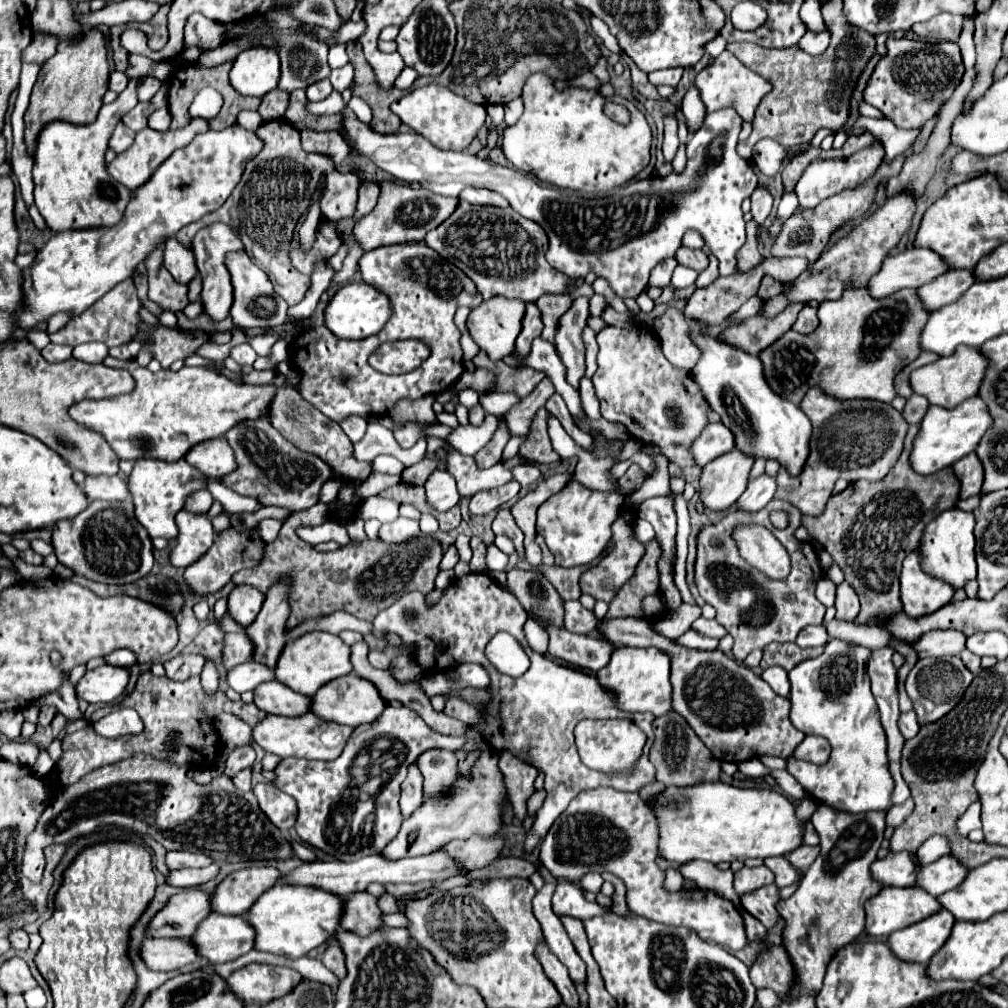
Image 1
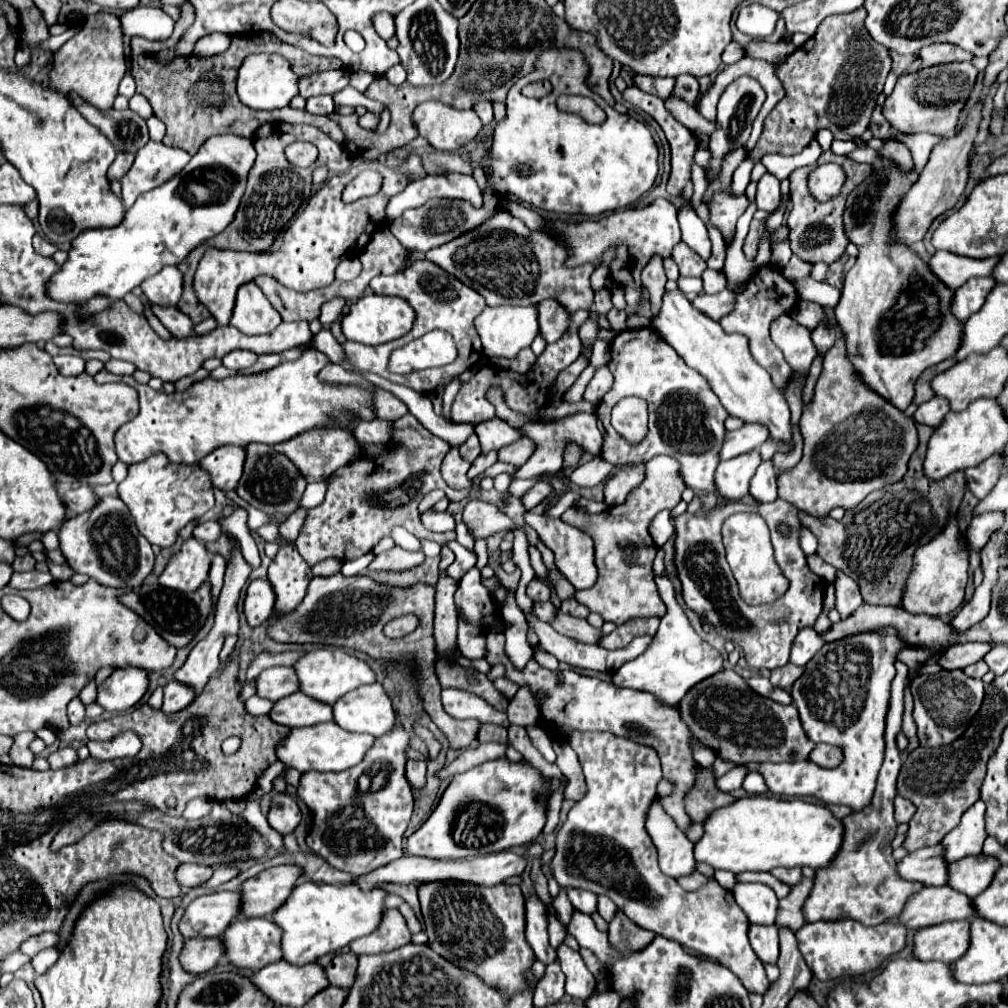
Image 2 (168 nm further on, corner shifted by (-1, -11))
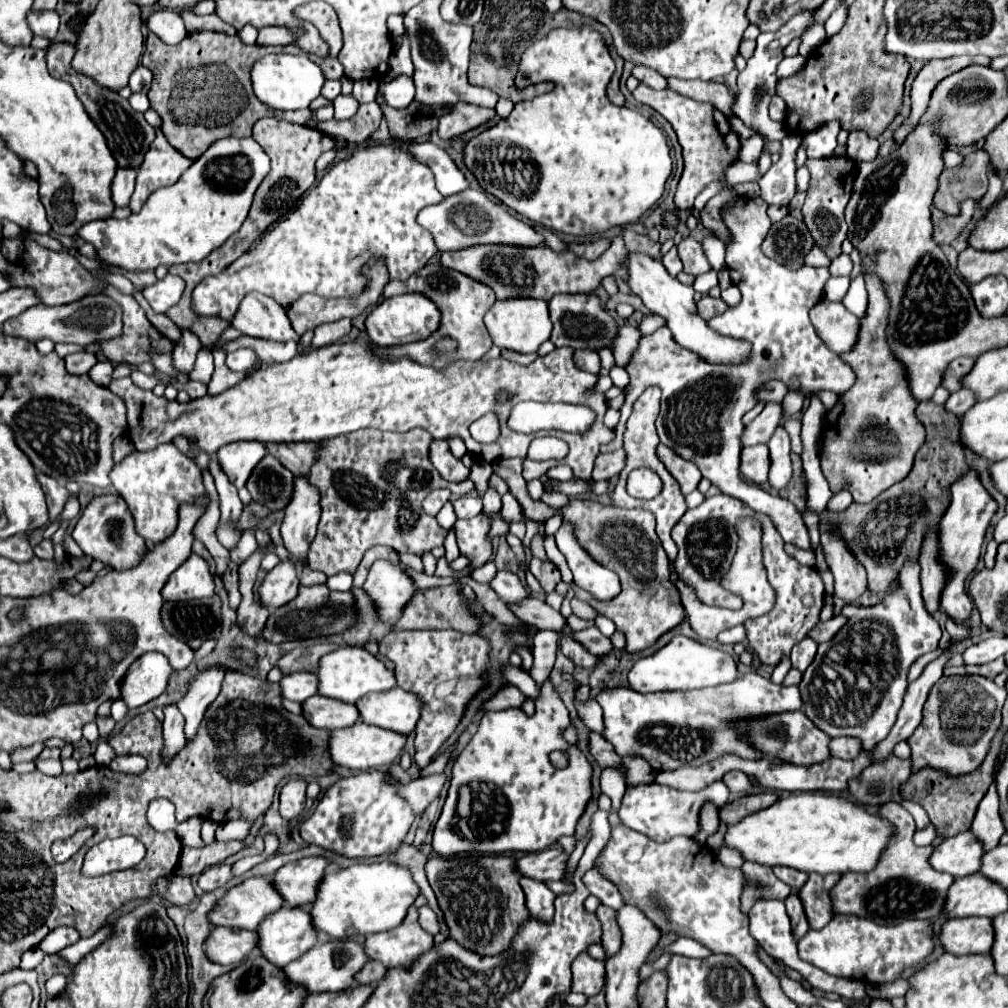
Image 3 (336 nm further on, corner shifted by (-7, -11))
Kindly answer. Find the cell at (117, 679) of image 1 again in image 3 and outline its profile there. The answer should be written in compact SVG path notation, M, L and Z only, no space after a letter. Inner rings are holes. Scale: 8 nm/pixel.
M153 651L141 655L127 671L121 685L121 697L125 699L127 707L141 707L165 693L171 673L173 667L163 653Z

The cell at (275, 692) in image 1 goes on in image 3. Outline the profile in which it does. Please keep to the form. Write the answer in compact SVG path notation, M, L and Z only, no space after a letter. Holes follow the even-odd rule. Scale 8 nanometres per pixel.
M317 695L305 701L303 715L313 727L321 727L327 731L355 725L359 719L359 711L355 705L345 703L345 701L335 701L323 695Z

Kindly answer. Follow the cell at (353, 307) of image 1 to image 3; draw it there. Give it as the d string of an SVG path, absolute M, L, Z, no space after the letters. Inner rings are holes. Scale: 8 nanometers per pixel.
M405 293L385 299L381 305L377 305L367 317L365 327L373 343L381 347L393 347L393 345L407 345L427 339L431 333L439 329L439 323L441 323L441 311L429 297L421 293Z

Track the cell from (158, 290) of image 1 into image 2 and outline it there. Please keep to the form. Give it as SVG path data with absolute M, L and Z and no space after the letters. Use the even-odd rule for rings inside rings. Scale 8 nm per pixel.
M151 303L151 311L173 333L173 337L187 337L193 333L193 329L191 329L193 321L183 311L179 311L177 305L161 307L161 305Z

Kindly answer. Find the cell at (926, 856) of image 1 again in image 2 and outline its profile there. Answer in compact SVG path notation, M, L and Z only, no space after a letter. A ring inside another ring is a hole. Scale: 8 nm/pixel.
M977 801L973 807L965 811L965 815L961 817L961 823L943 837L941 841L943 861L951 863L963 857L981 853L983 841L987 839L983 813L985 813L985 805L983 801Z

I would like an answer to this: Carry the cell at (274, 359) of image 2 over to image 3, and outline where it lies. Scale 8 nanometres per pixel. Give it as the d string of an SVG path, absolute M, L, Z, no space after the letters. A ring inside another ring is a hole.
M220 345L213 348L212 354L215 357L215 373L207 385L207 395L219 395L219 393L227 391L229 387L237 385L237 381L241 381L247 373L233 373L225 365L226 352Z

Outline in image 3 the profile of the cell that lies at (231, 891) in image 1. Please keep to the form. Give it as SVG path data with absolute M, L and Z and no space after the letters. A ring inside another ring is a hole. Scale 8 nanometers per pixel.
M325 857L299 859L295 863L281 867L273 875L273 883L277 885L277 889L281 889L285 903L301 905L303 909L309 909L317 897L319 883L323 881L329 863L331 861Z

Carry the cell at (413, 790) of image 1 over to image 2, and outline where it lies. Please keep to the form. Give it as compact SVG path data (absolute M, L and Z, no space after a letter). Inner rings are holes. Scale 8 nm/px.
M409 759L407 761L407 779L413 791L421 791L425 787L425 761Z

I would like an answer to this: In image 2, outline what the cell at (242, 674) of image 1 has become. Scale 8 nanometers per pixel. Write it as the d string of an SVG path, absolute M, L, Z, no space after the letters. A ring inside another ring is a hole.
M271 667L255 677L255 689L259 697L277 701L297 691L297 677L291 667Z

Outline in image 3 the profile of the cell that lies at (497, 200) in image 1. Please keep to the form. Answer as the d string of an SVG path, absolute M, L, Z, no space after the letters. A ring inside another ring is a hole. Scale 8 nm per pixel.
M411 141L407 143L407 153L413 155L413 159L423 161L429 165L429 169L435 175L437 189L443 197L461 193L469 187L469 181L459 171L459 167L453 163L453 159L433 141Z

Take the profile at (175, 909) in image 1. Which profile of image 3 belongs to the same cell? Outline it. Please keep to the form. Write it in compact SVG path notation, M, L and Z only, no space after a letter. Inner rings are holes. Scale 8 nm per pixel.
M257 875L231 887L227 895L217 903L217 909L209 913L213 925L225 925L233 929L257 929L259 923L283 907L283 897L275 889L271 877Z

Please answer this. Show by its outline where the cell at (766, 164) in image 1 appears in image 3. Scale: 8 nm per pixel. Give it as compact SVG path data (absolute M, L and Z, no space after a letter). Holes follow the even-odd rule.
M839 119L827 121L819 125L813 133L803 137L803 145L807 147L807 157L811 159L821 159L821 157L831 157L833 149L837 147L837 133L841 131Z

